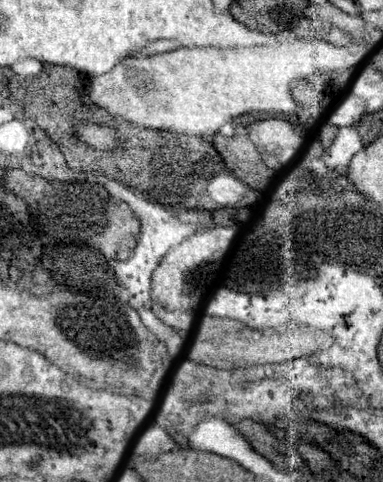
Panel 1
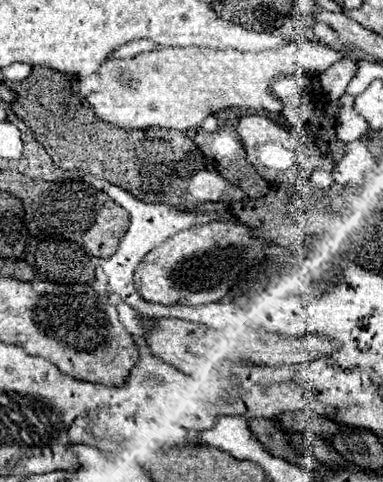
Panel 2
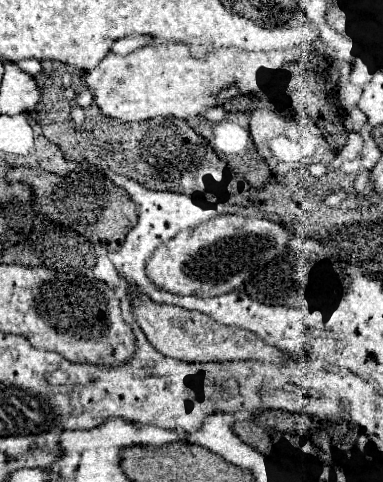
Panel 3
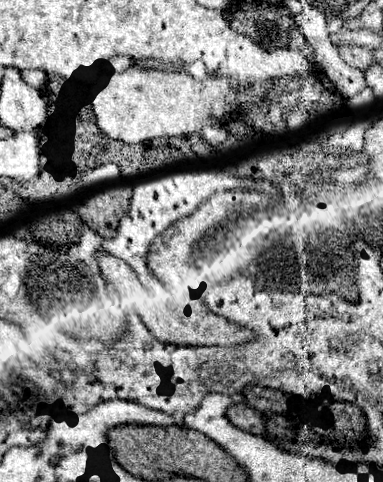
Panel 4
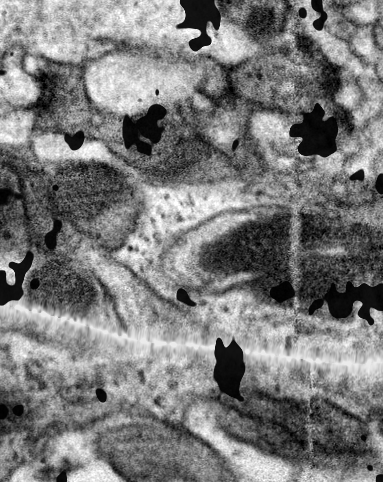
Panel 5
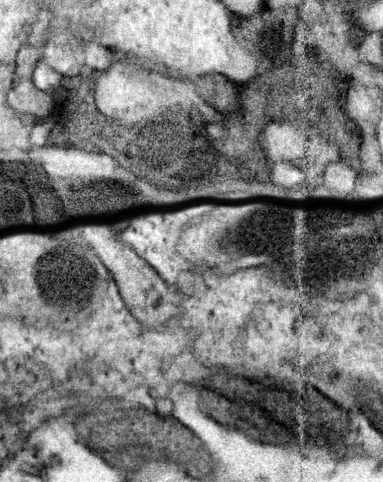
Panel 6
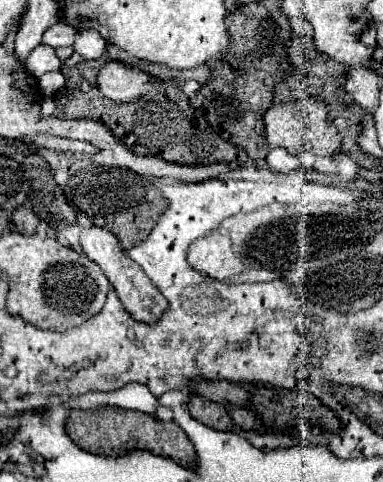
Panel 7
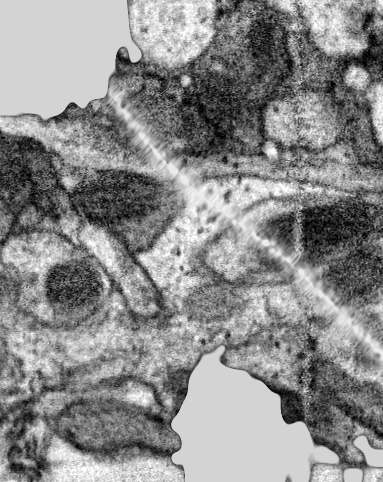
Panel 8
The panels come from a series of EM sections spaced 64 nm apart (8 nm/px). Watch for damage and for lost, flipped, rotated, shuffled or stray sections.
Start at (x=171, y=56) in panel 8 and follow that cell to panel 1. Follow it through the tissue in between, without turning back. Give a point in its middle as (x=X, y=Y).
(x=93, y=21)

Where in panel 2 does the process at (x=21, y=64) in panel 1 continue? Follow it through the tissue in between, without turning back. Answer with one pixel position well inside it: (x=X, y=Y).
(x=16, y=72)

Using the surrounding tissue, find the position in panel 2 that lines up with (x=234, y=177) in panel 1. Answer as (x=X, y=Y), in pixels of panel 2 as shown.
(x=214, y=173)

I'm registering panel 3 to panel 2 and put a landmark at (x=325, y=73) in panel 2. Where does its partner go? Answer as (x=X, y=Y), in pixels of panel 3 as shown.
(x=330, y=67)

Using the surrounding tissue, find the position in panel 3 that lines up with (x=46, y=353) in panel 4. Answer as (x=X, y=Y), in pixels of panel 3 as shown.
(x=47, y=373)

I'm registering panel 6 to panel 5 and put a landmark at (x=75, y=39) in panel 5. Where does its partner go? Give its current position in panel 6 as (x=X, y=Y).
(x=85, y=50)

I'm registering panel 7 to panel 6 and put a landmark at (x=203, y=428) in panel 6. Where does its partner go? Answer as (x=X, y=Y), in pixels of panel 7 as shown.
(x=205, y=437)

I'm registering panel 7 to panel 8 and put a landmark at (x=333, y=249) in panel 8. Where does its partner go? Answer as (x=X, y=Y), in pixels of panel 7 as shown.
(x=337, y=253)

